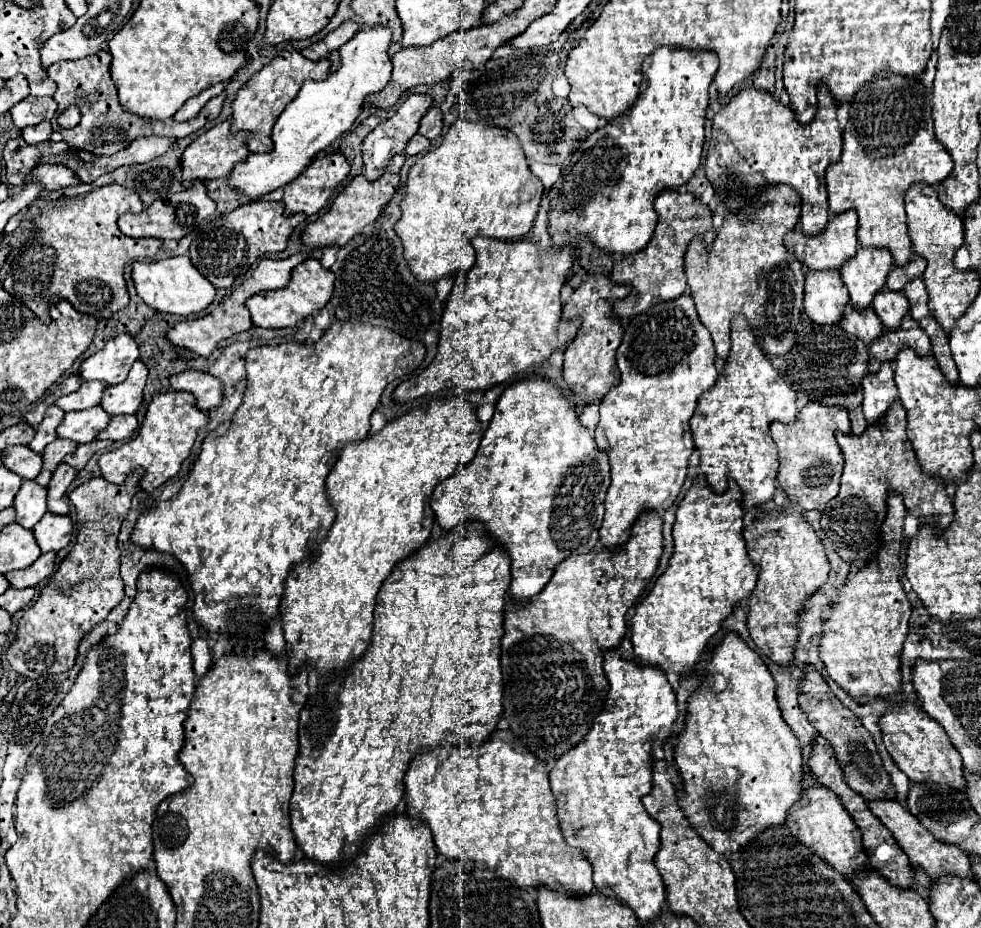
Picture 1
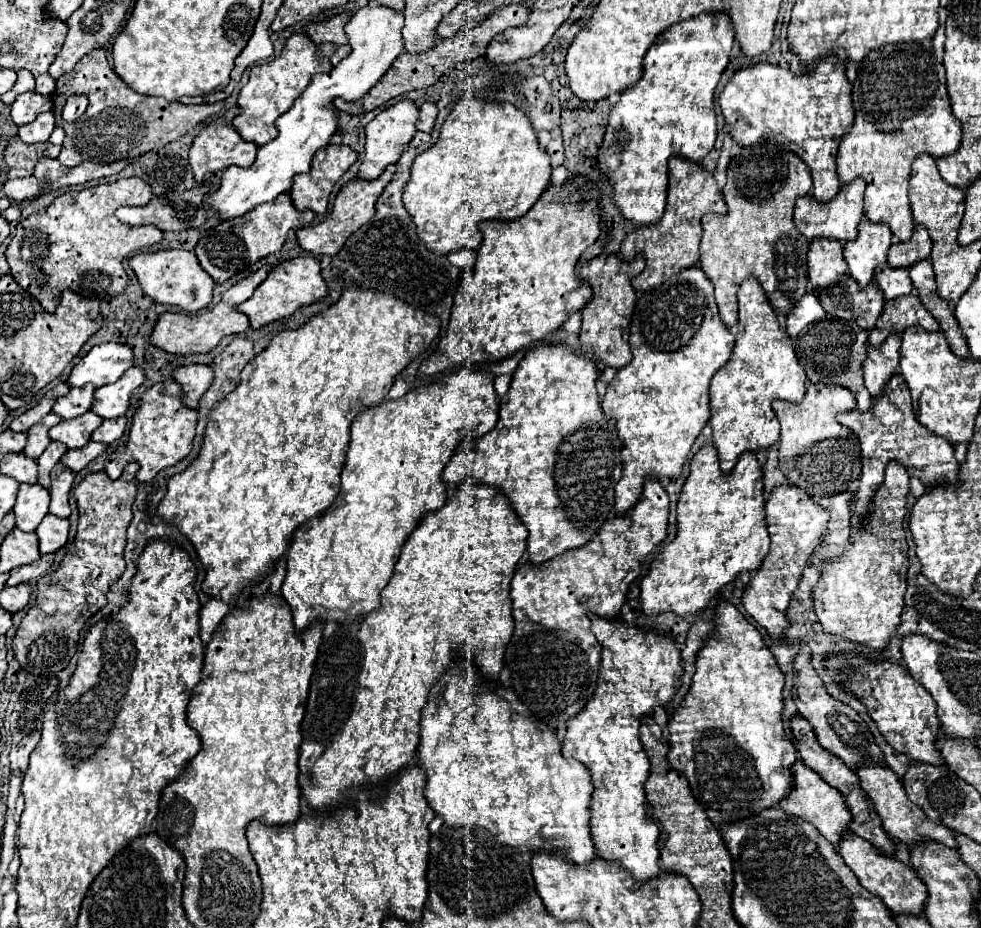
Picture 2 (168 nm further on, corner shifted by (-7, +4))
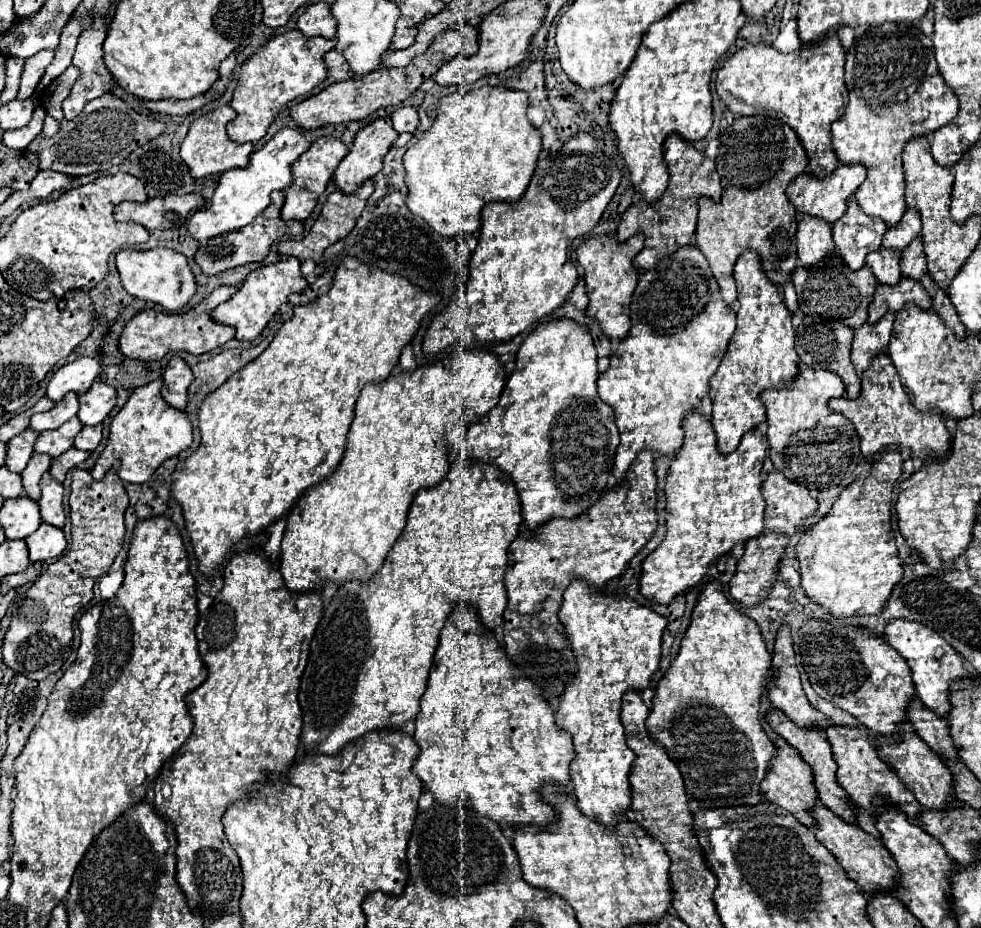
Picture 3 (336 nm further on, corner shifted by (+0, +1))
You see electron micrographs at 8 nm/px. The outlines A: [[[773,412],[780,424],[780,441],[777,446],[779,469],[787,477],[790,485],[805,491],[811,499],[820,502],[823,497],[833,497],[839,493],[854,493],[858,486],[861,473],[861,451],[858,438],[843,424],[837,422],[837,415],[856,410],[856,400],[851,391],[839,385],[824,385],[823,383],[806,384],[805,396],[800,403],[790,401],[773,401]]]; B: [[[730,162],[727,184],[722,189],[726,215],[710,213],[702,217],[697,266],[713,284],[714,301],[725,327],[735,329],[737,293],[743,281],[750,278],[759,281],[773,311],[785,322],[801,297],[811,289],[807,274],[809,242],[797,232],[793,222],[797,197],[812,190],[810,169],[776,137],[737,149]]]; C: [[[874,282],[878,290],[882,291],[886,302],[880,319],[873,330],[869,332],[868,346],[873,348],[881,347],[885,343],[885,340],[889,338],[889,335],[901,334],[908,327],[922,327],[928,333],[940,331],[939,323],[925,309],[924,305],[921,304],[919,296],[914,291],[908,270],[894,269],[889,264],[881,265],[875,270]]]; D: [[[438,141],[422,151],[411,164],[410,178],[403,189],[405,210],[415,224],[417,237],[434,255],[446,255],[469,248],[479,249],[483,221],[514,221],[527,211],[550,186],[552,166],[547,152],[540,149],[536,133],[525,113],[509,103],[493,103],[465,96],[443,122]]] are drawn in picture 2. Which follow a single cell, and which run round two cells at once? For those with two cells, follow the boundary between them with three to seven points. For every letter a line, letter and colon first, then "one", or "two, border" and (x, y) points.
A: one
B: one
C: two, border (913, 291), (899, 297), (886, 302)
D: one

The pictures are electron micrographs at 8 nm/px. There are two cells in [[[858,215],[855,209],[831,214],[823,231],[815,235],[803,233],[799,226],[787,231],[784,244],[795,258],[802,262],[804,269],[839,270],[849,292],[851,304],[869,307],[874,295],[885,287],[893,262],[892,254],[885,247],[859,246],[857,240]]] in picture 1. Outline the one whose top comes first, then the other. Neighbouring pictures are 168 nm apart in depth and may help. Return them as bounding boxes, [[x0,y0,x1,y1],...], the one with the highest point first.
[[784,209,859,270],[839,246,893,306]]

